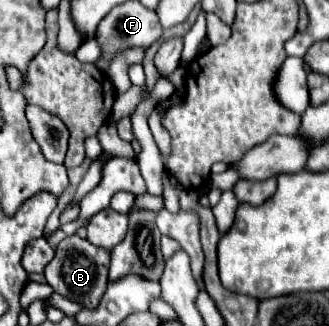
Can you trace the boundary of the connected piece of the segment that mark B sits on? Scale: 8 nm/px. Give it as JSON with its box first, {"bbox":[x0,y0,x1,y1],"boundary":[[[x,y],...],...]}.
{"bbox":[45,234,109,310],"boundary":[[[73,234],[57,246],[55,258],[45,268],[45,280],[53,288],[53,292],[65,296],[71,302],[81,304],[83,308],[95,310],[103,292],[107,290],[107,268],[109,252],[103,252],[103,248],[95,248],[89,240],[83,240],[77,234]]]}

